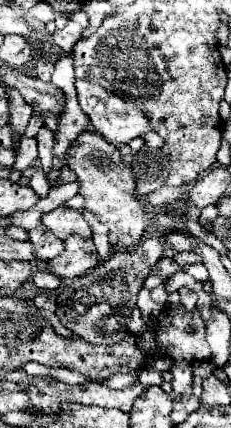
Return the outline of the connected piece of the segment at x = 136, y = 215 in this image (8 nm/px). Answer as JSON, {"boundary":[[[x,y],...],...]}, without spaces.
{"boundary":[[[82,132],[78,136],[78,146],[72,150],[72,158],[68,160],[68,166],[76,172],[76,178],[80,180],[80,194],[84,196],[86,204],[84,208],[90,210],[102,224],[108,226],[108,238],[114,248],[134,248],[140,244],[140,238],[146,230],[148,214],[144,210],[142,200],[136,198],[134,192],[134,176],[130,164],[120,160],[120,150],[106,142],[96,132]]]}

